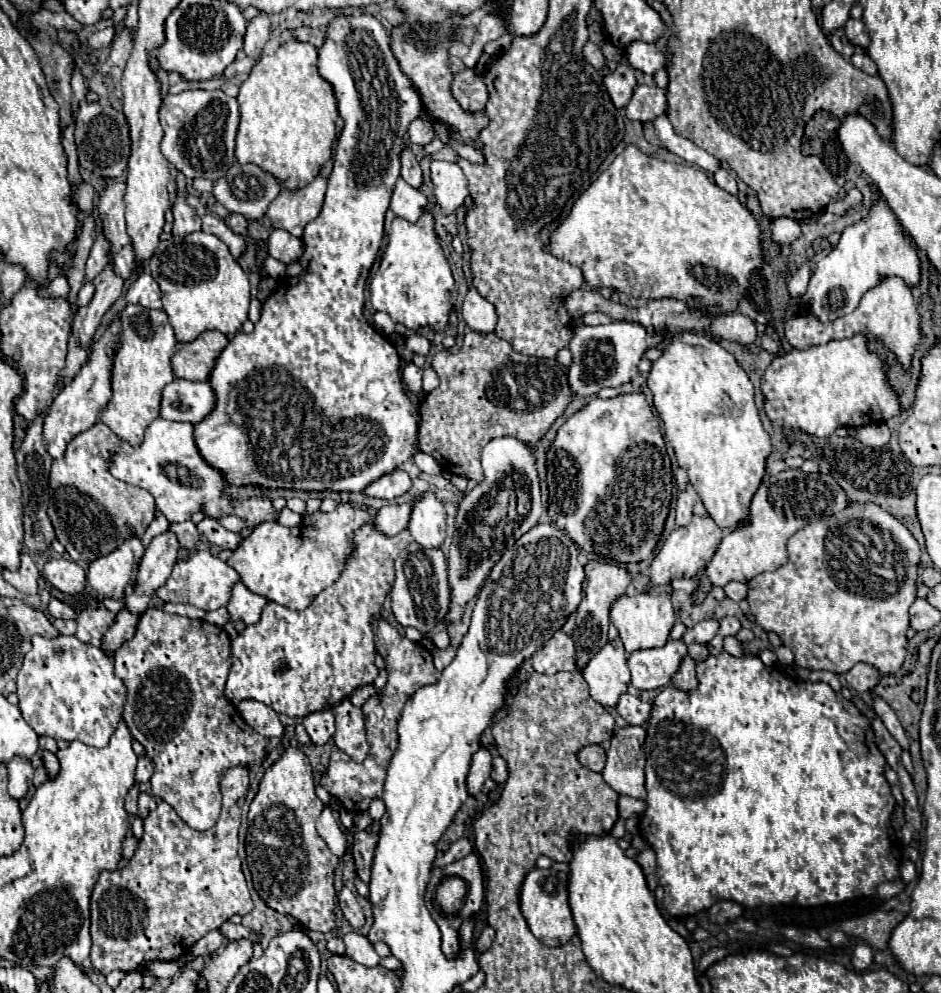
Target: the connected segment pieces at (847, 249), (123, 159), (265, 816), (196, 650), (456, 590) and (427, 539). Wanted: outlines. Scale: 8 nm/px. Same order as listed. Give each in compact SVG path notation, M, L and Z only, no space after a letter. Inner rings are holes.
M879 196L879 202L873 206L871 214L843 230L839 244L831 254L821 258L811 274L809 288L803 296L803 302L809 308L809 314L821 322L833 322L849 312L853 312L861 296L879 284L881 276L901 276L909 286L919 284L919 258L917 252L909 246L909 240L899 232L899 222L889 206ZM833 290L841 290L843 298L829 298Z
M81 102L79 110L75 114L75 144L77 144L77 152L79 152L79 164L81 168L99 174L103 178L117 178L123 174L123 170L127 168L127 158L129 158L129 128L125 122L125 116L121 112L117 112L111 106L101 106L99 102Z
M289 748L269 772L265 772L259 792L249 808L247 866L259 898L275 912L289 914L313 932L335 928L335 888L333 878L339 858L331 854L317 834L315 822L325 804L315 794L313 768L301 748Z
M151 608L147 612L141 614L135 636L129 642L123 642L121 648L113 654L115 660L115 676L119 676L123 680L123 684L127 686L127 700L125 700L125 710L123 710L123 720L127 724L127 728L131 730L133 738L137 742L141 742L145 746L145 754L151 758L153 762L153 776L151 776L151 790L155 796L159 796L161 800L165 800L167 804L173 806L173 810L179 814L179 818L189 824L195 830L209 830L211 826L215 826L215 822L219 820L221 814L221 786L219 786L219 778L223 776L225 770L233 768L233 766L253 766L253 764L261 764L267 752L267 740L263 736L259 736L237 712L237 708L223 698L223 688L225 688L225 680L229 674L229 666L231 666L231 642L229 642L229 634L215 626L209 624L205 620L191 620L187 616L179 616L179 614L165 614L159 608Z
M511 436L495 438L483 448L481 464L485 480L465 494L457 510L457 530L449 550L451 608L445 618L447 622L457 622L461 618L467 600L477 594L479 586L489 576L489 570L505 552L507 542L515 542L513 536L523 536L531 530L543 510L535 458L529 446Z
M423 492L411 510L409 532L417 544L431 548L445 540L445 508L435 492Z

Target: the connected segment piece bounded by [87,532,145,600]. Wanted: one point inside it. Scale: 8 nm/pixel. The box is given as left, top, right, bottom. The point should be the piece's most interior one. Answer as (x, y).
(108, 575)

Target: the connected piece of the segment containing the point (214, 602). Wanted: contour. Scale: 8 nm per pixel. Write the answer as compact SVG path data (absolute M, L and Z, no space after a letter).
M195 550L185 560L175 564L169 580L155 590L155 596L159 596L163 602L189 602L203 610L217 610L229 602L231 586L235 582L239 582L239 574L231 566L213 556L209 550Z

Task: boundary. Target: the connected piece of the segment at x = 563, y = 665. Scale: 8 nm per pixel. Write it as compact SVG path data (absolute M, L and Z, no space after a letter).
M557 630L543 646L531 656L533 668L541 674L557 674L561 670L577 670L575 662L575 642L563 630Z

